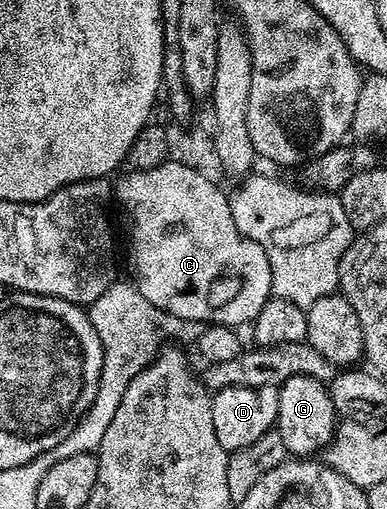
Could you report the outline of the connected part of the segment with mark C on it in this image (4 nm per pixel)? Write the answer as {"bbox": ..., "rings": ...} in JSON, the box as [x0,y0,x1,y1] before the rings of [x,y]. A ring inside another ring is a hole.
{"bbox":[115,160,273,328],"rings":[[[170,160],[165,161],[159,167],[153,167],[149,171],[133,170],[130,173],[116,183],[115,194],[118,201],[120,202],[121,200],[122,204],[127,206],[131,222],[131,258],[135,272],[135,277],[133,278],[140,293],[157,309],[161,309],[173,317],[195,321],[200,324],[214,323],[236,328],[243,327],[243,324],[245,326],[250,325],[272,295],[273,279],[270,272],[270,260],[266,256],[266,251],[255,240],[242,236],[238,227],[235,226],[228,193],[226,192],[225,194],[220,185],[209,182],[209,180],[206,180],[198,172],[183,163]]]}

